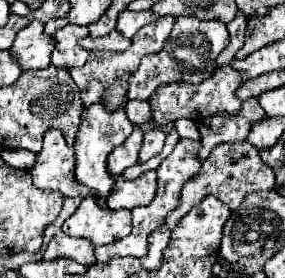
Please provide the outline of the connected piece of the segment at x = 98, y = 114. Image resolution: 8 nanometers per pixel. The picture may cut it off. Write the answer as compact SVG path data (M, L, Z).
M94 103L82 113L82 125L78 129L78 137L74 141L74 153L76 153L76 179L86 183L90 189L96 191L98 205L106 207L106 197L110 195L114 187L114 179L108 175L106 169L106 157L108 153L118 147L128 135L132 133L132 123L126 117L124 105L120 105L116 111L106 111L104 103Z

